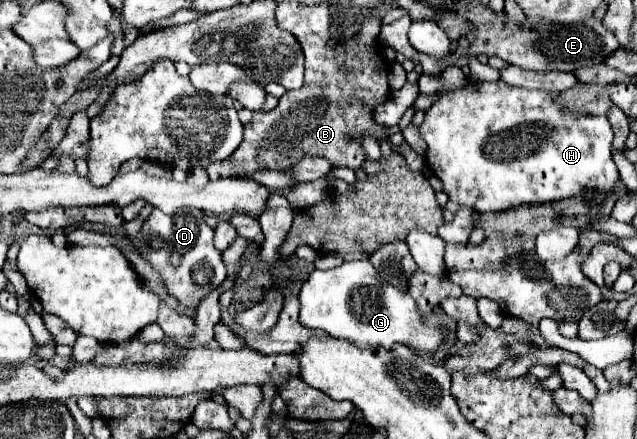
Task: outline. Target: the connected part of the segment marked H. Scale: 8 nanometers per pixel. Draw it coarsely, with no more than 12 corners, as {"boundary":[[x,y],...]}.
{"boundary":[[469,82],[427,164],[477,212],[613,192],[607,116]]}

